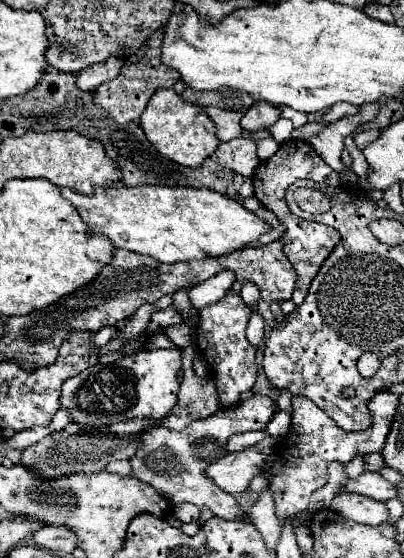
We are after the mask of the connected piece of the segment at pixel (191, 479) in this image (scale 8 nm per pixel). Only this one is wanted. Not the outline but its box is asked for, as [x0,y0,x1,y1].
[129,393,277,523]

